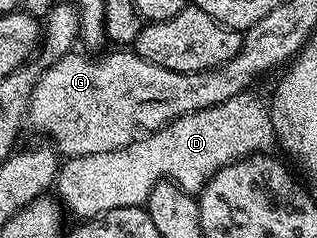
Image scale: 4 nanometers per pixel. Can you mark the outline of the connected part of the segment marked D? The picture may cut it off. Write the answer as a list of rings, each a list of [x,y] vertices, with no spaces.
[[[245,92],[234,96],[230,100],[226,100],[222,104],[217,106],[211,106],[205,110],[198,110],[193,114],[186,114],[181,118],[175,118],[168,125],[161,127],[160,130],[155,130],[153,134],[145,134],[136,139],[136,141],[131,142],[129,146],[124,146],[120,150],[115,150],[114,152],[94,152],[94,156],[78,156],[77,158],[64,158],[61,161],[60,168],[56,172],[56,181],[54,183],[54,194],[58,199],[61,207],[65,211],[68,210],[72,214],[77,214],[77,219],[87,220],[89,218],[96,218],[99,214],[105,214],[110,212],[114,208],[126,208],[127,206],[139,206],[143,207],[148,200],[148,194],[154,188],[154,184],[161,180],[167,180],[169,182],[175,182],[176,185],[181,186],[183,190],[189,192],[199,192],[206,183],[208,183],[209,178],[211,178],[215,170],[220,170],[223,166],[229,166],[231,162],[236,162],[240,158],[247,158],[249,154],[255,154],[257,152],[264,152],[269,149],[268,145],[273,145],[274,135],[272,132],[272,111],[260,98],[255,98],[252,92]]]

